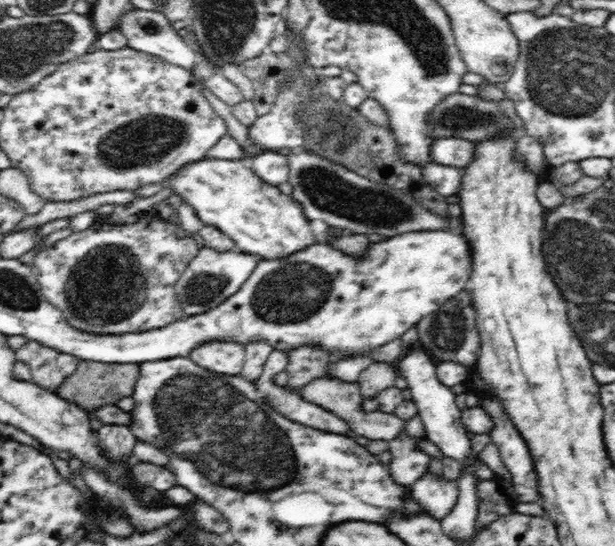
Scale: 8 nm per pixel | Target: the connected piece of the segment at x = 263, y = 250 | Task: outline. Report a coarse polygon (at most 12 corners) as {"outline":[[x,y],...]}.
{"outline":[[204,158],[163,184],[243,253],[321,242],[247,160]]}

